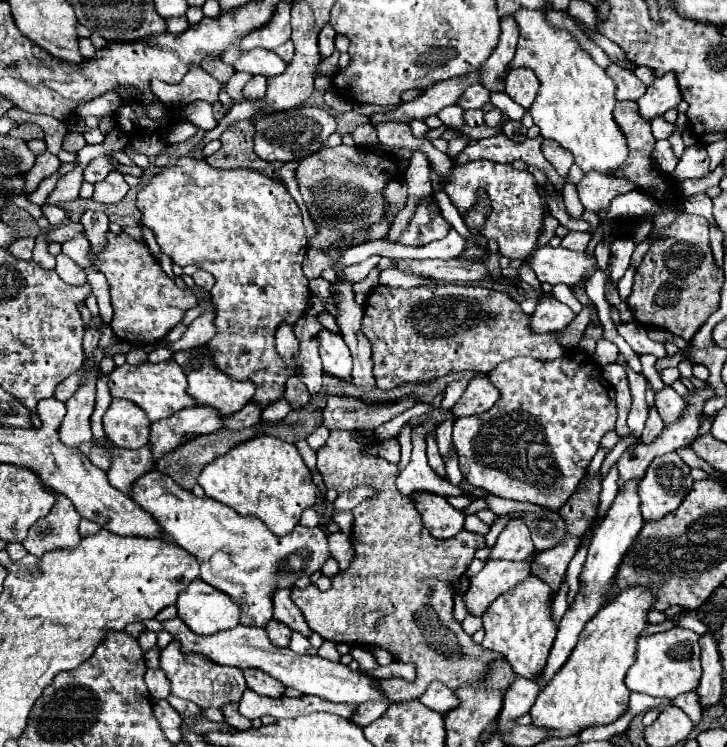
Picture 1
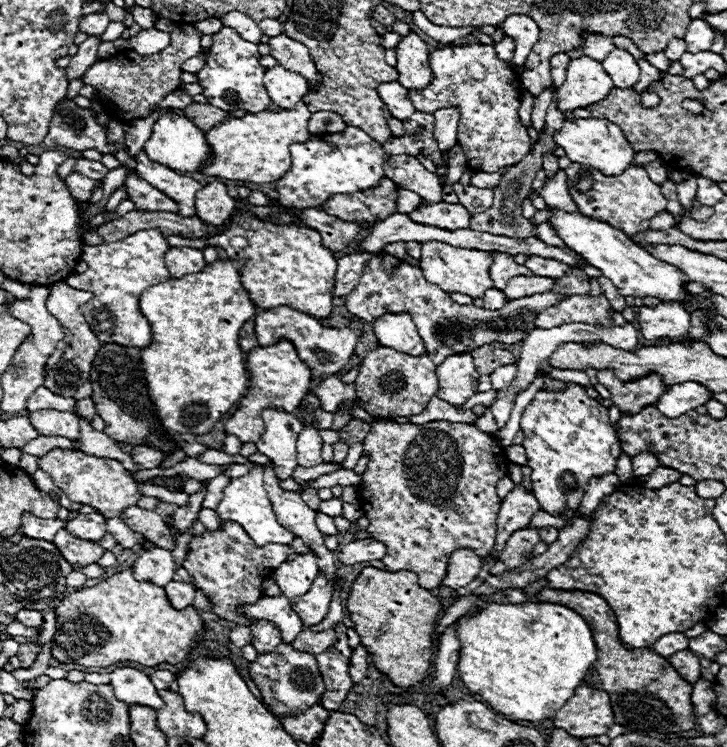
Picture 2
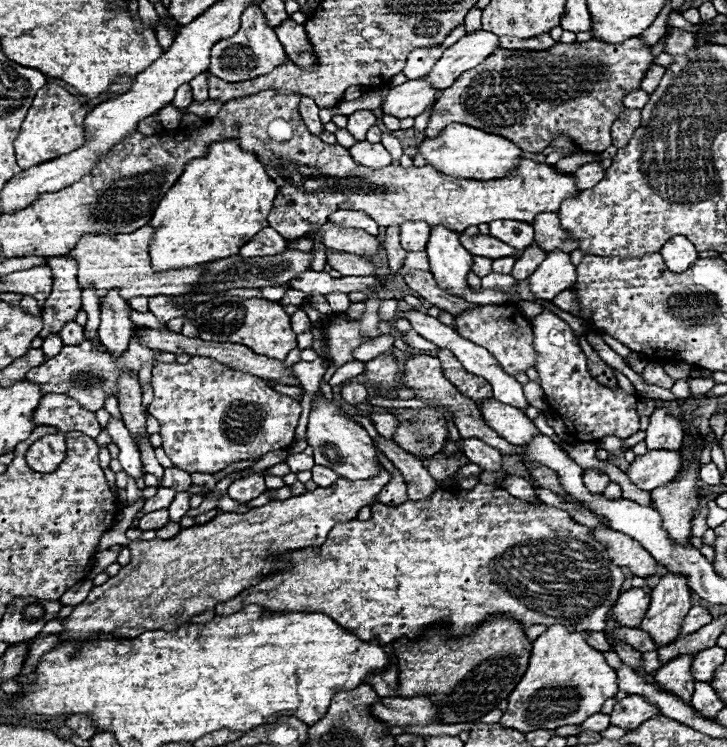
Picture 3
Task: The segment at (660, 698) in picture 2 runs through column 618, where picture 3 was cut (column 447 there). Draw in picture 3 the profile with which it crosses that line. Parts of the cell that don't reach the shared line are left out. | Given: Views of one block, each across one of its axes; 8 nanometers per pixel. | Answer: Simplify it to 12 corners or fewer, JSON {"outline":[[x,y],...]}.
{"outline":[[494,618],[398,638],[398,696],[476,722],[522,680],[530,642]]}

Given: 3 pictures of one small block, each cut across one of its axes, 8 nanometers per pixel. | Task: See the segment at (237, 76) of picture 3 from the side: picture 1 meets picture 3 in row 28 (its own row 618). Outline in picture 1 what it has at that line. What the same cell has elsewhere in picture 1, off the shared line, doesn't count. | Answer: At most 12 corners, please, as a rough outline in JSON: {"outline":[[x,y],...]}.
{"outline":[[150,470],[132,498],[200,578],[266,628],[272,594],[330,558],[320,528],[254,516]]}

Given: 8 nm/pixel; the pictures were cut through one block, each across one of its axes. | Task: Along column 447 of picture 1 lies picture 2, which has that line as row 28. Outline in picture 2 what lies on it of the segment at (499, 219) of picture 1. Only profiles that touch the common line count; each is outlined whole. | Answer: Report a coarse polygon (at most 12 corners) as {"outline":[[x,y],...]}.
{"outline":[[190,24],[170,46],[118,50],[88,68],[108,116],[144,118],[178,90],[180,64],[202,52]]}

